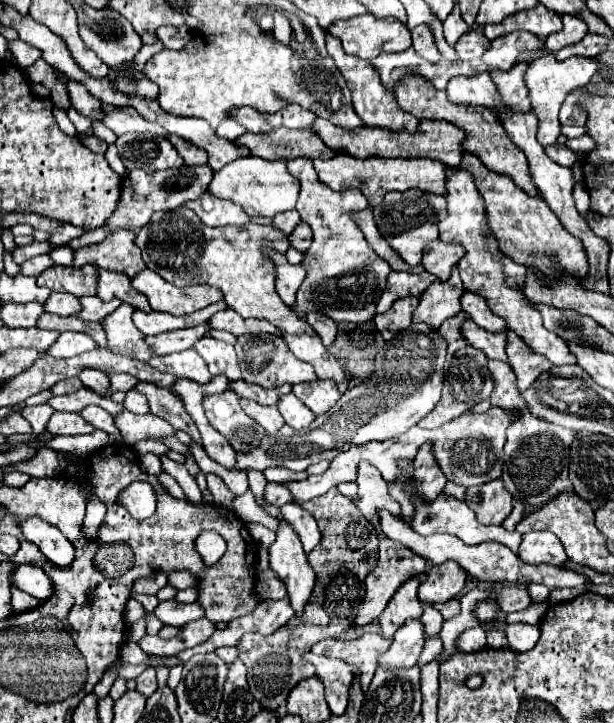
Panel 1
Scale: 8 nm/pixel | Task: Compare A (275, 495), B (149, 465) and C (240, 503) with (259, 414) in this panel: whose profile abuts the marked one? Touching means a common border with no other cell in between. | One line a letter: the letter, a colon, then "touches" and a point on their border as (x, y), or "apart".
A: apart
B: apart
C: apart

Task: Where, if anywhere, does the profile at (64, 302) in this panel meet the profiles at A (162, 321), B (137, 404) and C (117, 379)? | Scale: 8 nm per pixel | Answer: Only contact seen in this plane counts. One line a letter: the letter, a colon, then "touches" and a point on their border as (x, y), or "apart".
A: apart
B: apart
C: apart

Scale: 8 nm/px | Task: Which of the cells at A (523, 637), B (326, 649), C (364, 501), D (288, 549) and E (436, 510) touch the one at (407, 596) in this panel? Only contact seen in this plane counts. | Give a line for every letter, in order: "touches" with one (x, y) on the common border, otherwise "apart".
A: apart
B: touches (384, 636)
C: apart
D: apart
E: apart

